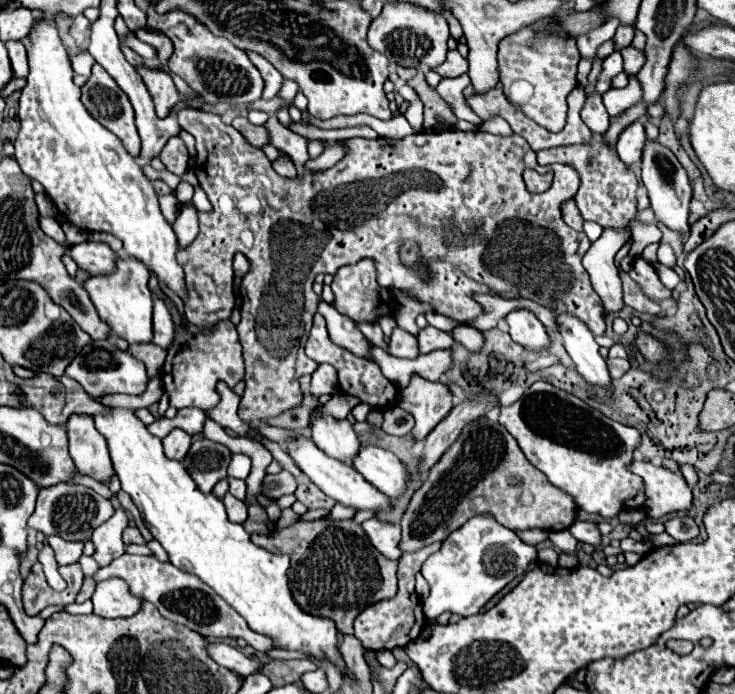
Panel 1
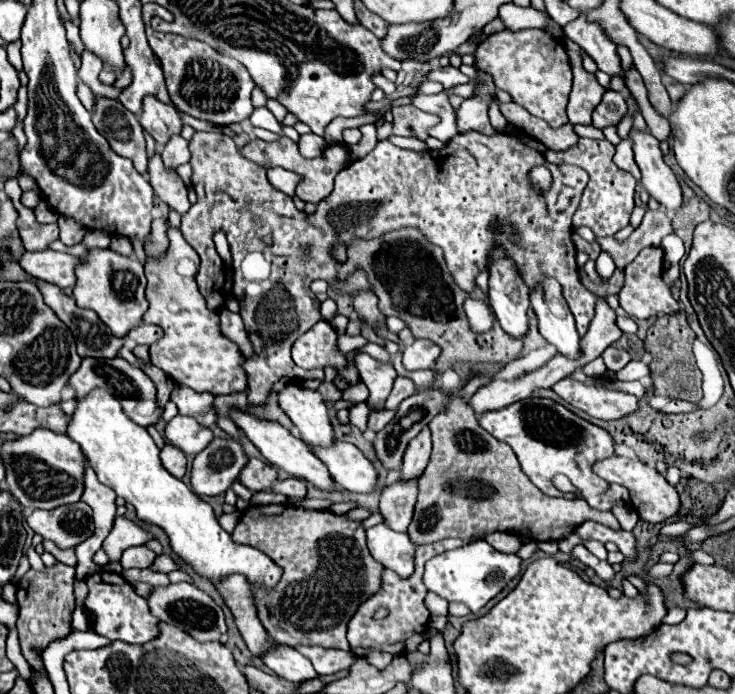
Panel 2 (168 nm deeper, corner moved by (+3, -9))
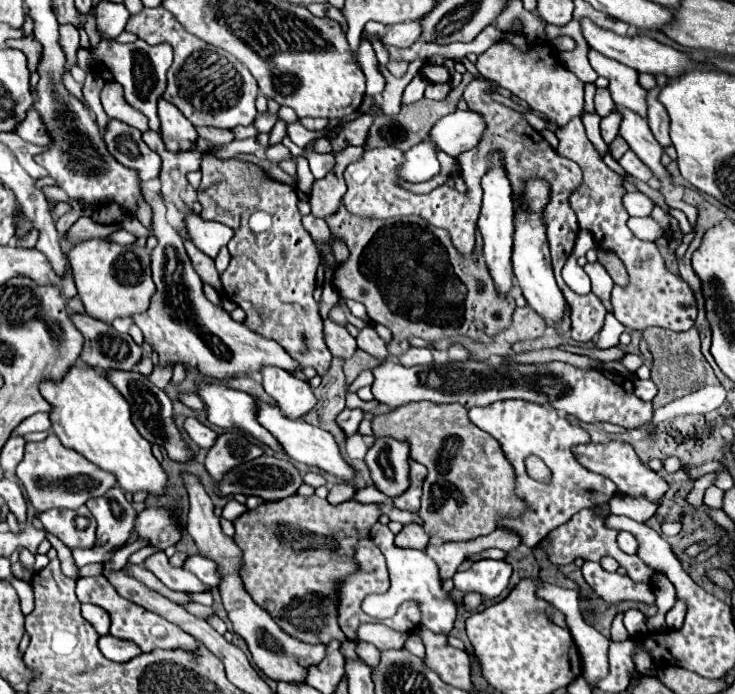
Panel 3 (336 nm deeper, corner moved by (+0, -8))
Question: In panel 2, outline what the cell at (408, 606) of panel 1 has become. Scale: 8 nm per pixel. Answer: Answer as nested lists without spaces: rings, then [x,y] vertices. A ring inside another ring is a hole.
[[[441,540],[441,542],[433,542],[427,546],[417,546],[417,560],[415,560],[415,572],[411,578],[399,578],[393,570],[385,570],[383,572],[383,588],[381,592],[377,592],[375,596],[371,596],[369,600],[365,600],[357,614],[351,618],[349,622],[349,632],[347,632],[347,640],[351,644],[351,652],[359,658],[365,658],[369,654],[369,650],[375,652],[389,652],[389,654],[405,654],[405,640],[411,638],[413,634],[421,634],[427,628],[429,622],[429,610],[425,608],[423,600],[427,594],[427,588],[421,584],[421,576],[423,576],[423,566],[429,558],[445,552],[445,550],[453,550],[459,548],[463,544],[467,544],[471,540]],[[379,608],[387,610],[387,616],[377,620],[375,612]]]

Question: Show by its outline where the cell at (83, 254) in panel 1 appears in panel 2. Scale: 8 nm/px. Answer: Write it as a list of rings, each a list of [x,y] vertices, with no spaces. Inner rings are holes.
[[[41,250],[41,252],[25,252],[21,258],[21,266],[27,274],[53,282],[61,288],[75,286],[77,276],[75,268],[81,264],[83,258],[67,254],[67,252],[55,252],[55,250]]]

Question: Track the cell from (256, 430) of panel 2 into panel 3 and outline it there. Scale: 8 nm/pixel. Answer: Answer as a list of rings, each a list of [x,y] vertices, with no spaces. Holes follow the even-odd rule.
[[[198,383],[200,399],[204,401],[208,421],[222,429],[240,429],[260,439],[274,451],[282,451],[280,443],[258,423],[256,405],[248,393],[230,389],[220,383]]]

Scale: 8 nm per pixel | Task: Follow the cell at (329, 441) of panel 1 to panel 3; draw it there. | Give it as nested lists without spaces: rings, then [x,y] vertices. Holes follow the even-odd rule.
[[[262,367],[262,387],[290,419],[302,419],[314,405],[316,397],[308,383],[296,379],[280,367]]]

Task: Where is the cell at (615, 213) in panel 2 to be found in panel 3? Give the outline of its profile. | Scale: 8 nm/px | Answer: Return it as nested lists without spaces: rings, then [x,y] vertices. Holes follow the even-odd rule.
[[[574,117],[568,125],[558,127],[556,137],[560,141],[556,151],[562,157],[578,163],[584,173],[582,185],[570,195],[570,205],[578,217],[578,225],[592,233],[596,247],[600,247],[602,251],[614,251],[628,271],[628,285],[614,285],[612,289],[614,317],[626,327],[626,331],[644,331],[652,325],[670,331],[688,331],[698,315],[694,293],[680,275],[674,275],[666,269],[664,259],[654,243],[634,237],[628,229],[629,215],[622,205],[622,195],[626,193],[622,187],[622,177],[598,157],[594,145],[584,133],[580,117]]]

